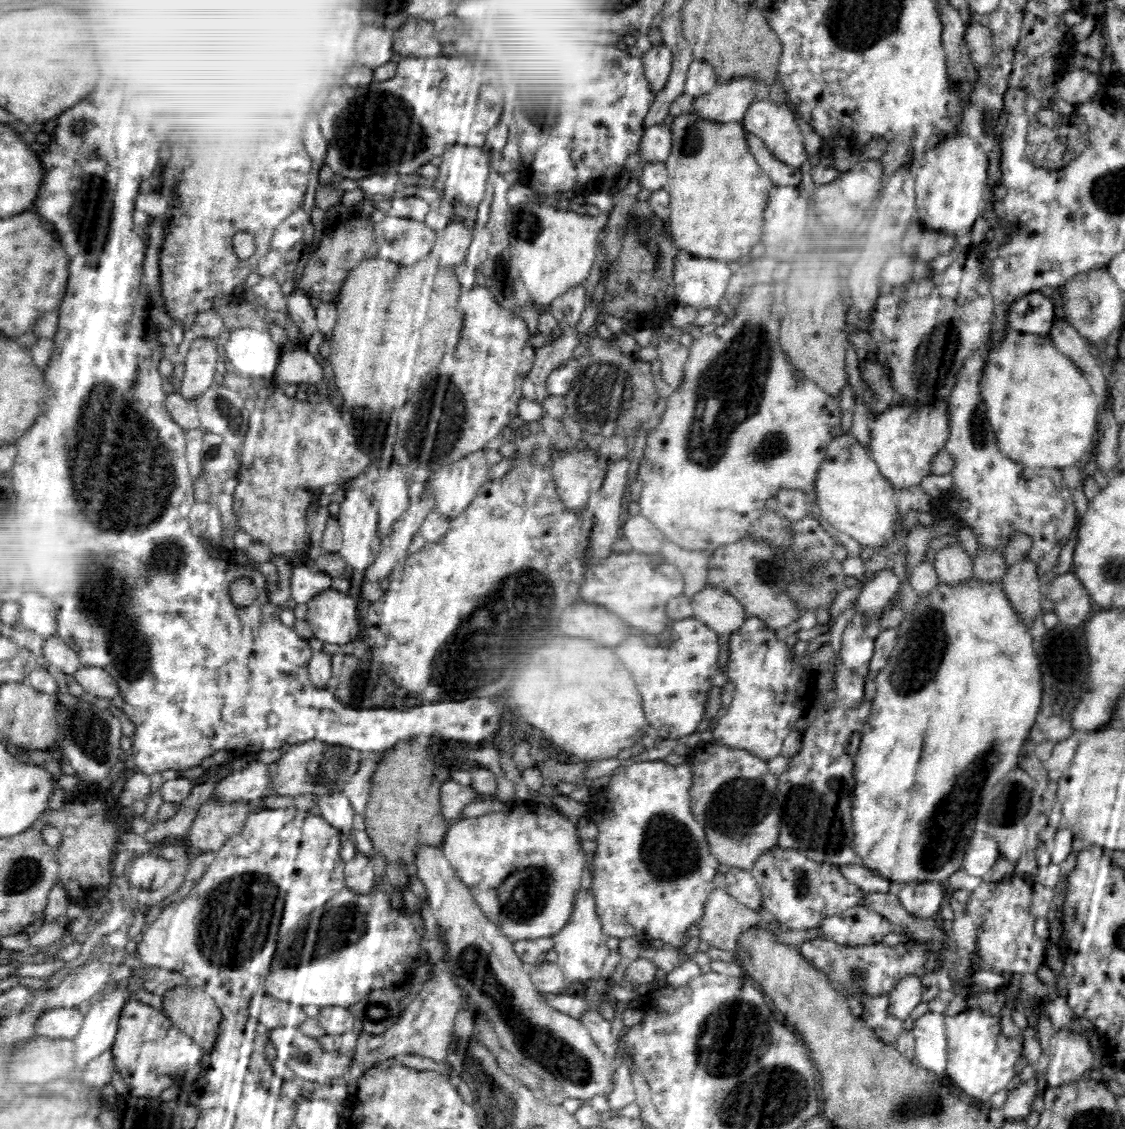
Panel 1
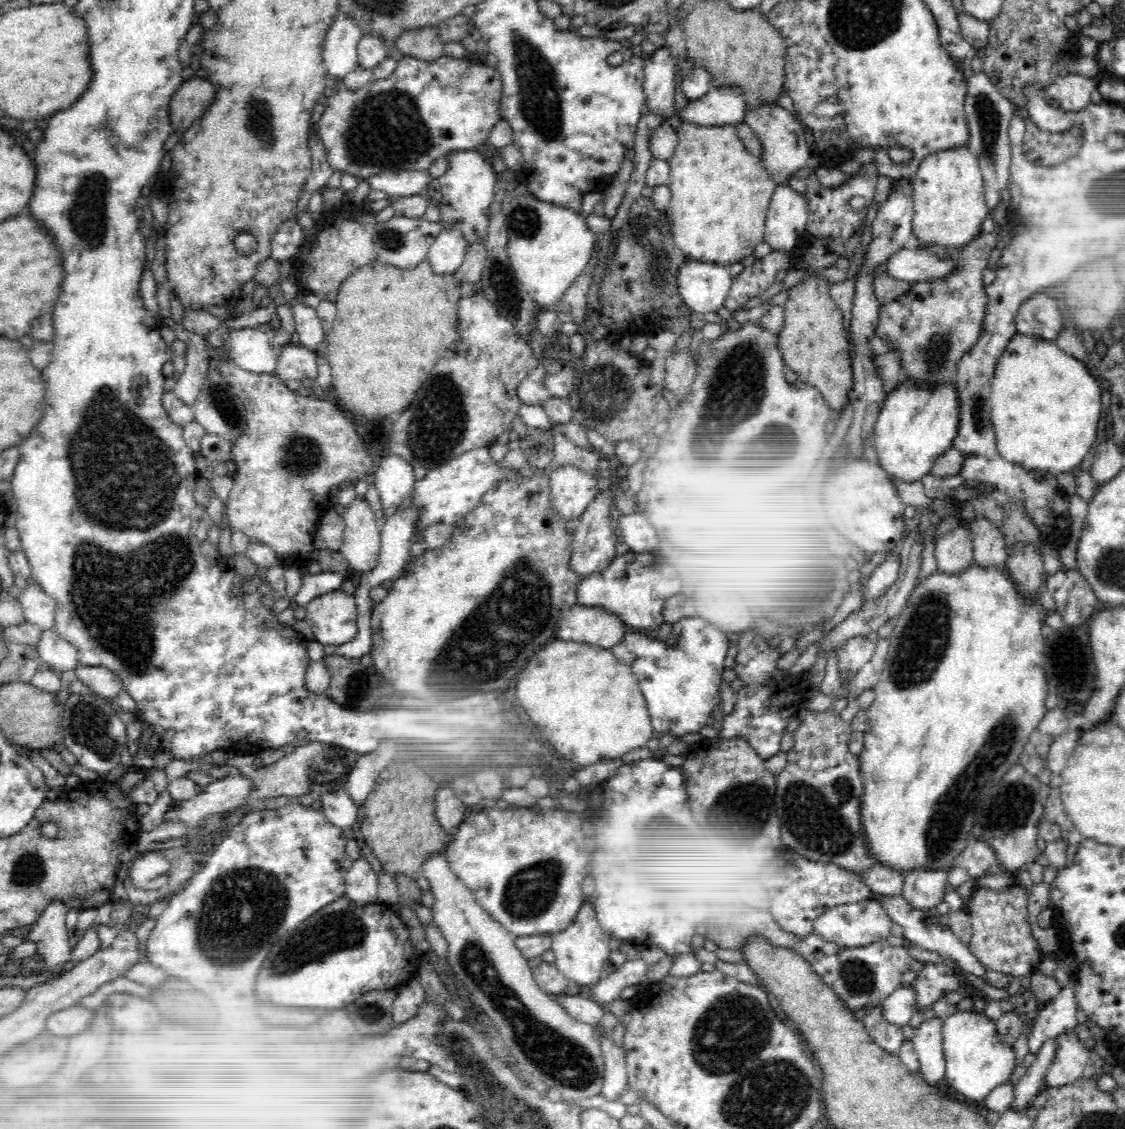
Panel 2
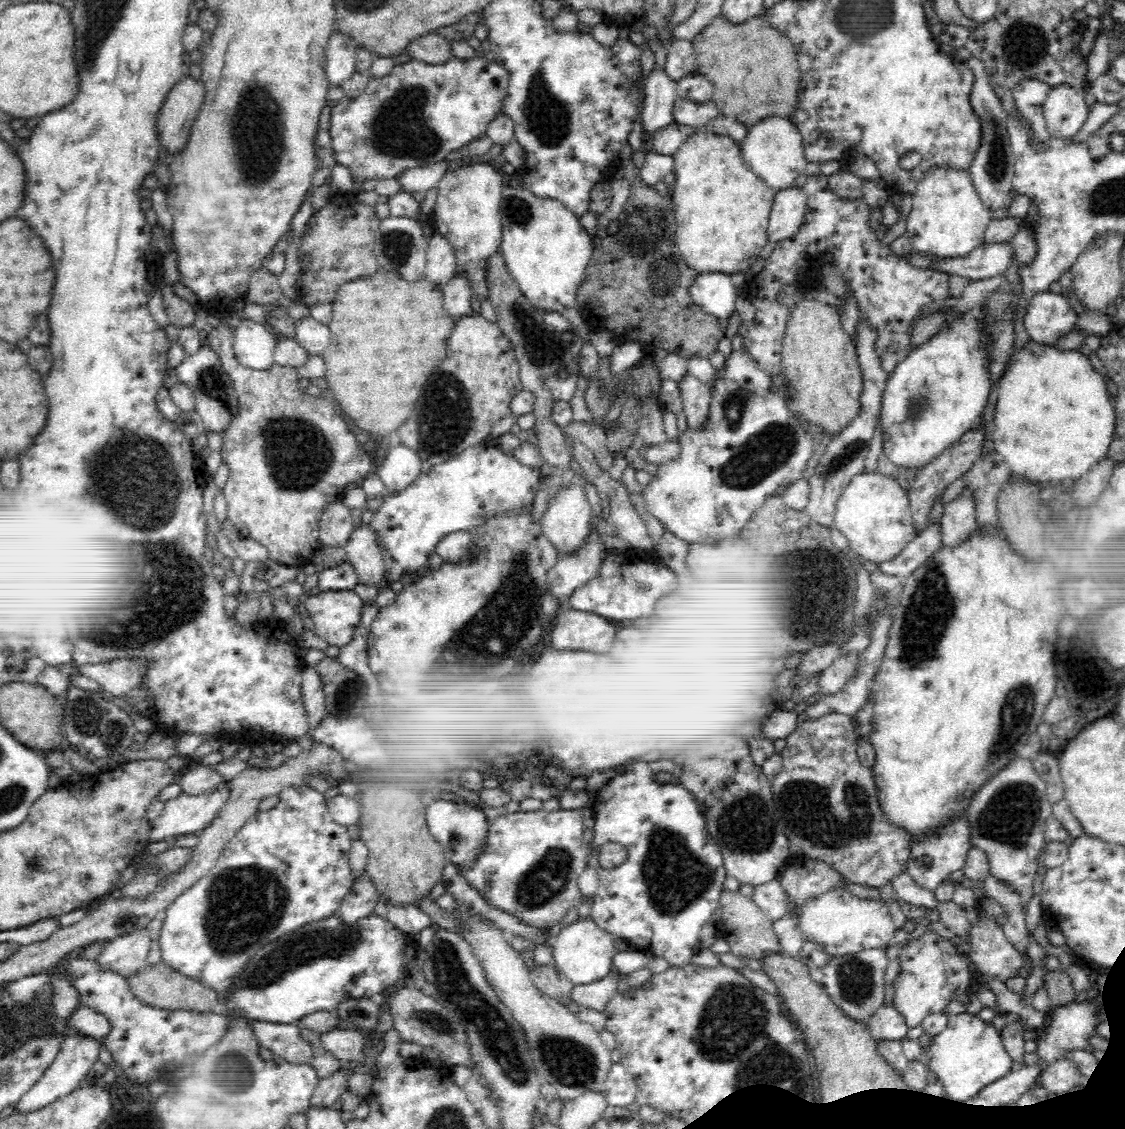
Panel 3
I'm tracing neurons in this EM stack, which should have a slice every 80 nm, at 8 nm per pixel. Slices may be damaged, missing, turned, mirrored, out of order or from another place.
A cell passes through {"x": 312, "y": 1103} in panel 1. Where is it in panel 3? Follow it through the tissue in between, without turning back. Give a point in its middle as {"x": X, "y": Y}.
{"x": 327, "y": 1128}

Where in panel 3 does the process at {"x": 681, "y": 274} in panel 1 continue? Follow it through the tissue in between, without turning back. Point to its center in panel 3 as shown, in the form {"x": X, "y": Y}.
{"x": 713, "y": 291}

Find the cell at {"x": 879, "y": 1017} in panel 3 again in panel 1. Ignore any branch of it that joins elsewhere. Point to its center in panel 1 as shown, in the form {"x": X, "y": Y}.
{"x": 906, "y": 995}

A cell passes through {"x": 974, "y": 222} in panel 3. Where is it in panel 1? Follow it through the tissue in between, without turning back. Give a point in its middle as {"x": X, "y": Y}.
{"x": 952, "y": 182}

